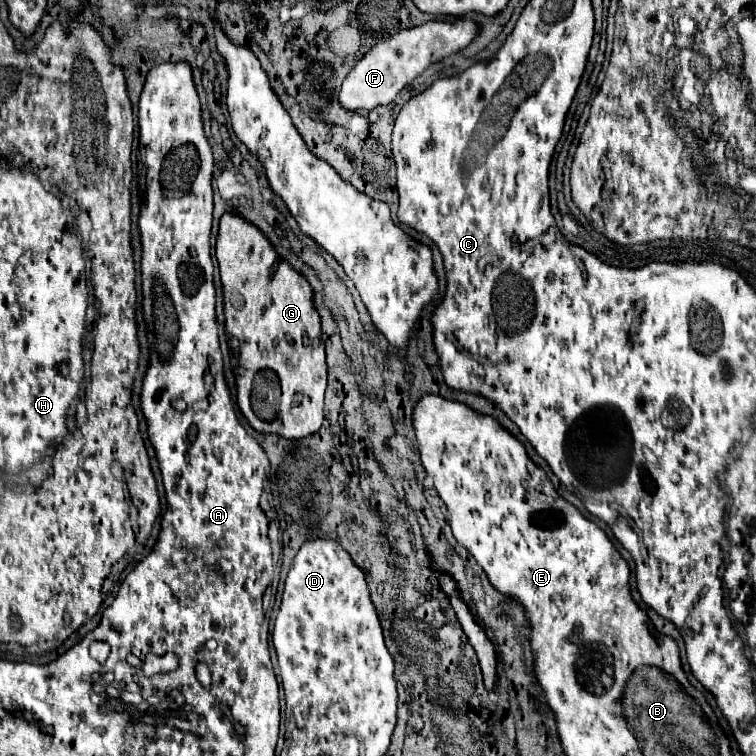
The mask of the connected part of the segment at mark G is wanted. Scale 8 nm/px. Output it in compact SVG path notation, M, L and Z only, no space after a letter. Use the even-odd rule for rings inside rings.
M227 212L223 214L221 218L221 224L219 224L219 236L217 236L217 260L219 260L219 270L221 270L221 282L223 282L223 292L225 292L225 330L227 334L231 334L233 338L241 340L241 348L239 348L239 356L241 356L241 368L239 368L239 376L237 376L237 402L239 402L239 408L243 412L243 416L249 420L249 424L259 430L259 432L273 432L273 434L279 434L283 438L305 438L313 432L317 432L323 424L323 394L325 394L325 388L327 388L327 362L325 362L325 344L321 342L321 316L315 308L315 302L313 302L313 288L311 284L307 282L307 278L297 272L289 262L281 260L275 246L271 244L271 240L255 226L251 224L249 220L245 220L241 214L235 214L235 212ZM303 332L309 334L309 342L303 344Z

